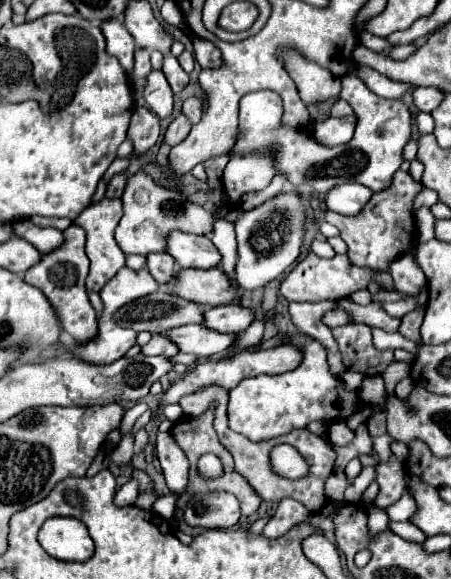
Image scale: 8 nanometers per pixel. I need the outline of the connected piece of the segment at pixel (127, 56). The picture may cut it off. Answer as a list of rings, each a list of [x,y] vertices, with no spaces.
[[[108,20],[106,24],[102,24],[102,32],[106,36],[106,50],[120,60],[120,64],[126,72],[132,72],[136,44],[134,44],[132,34],[126,30],[124,22]]]

